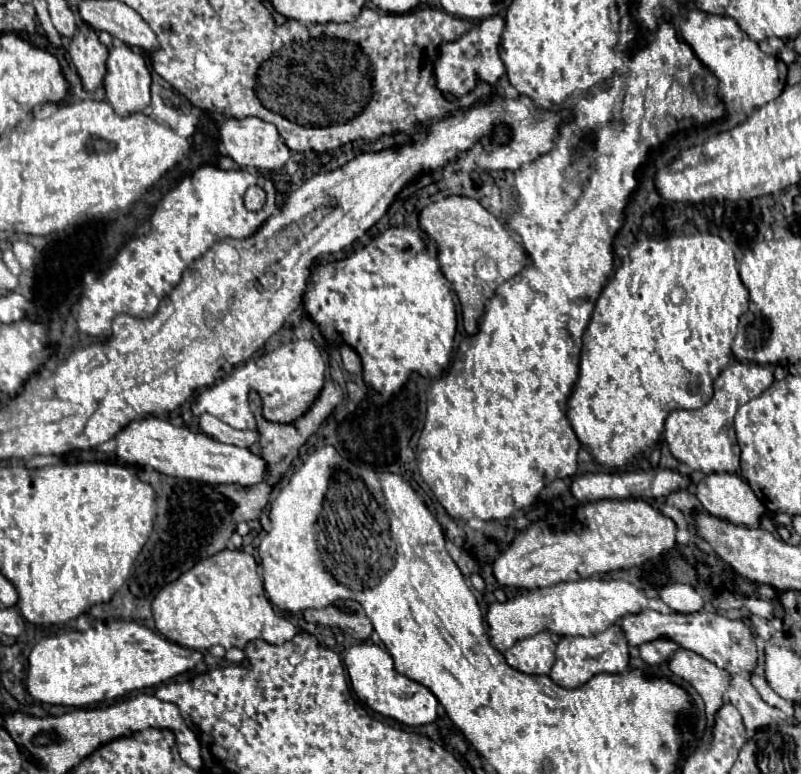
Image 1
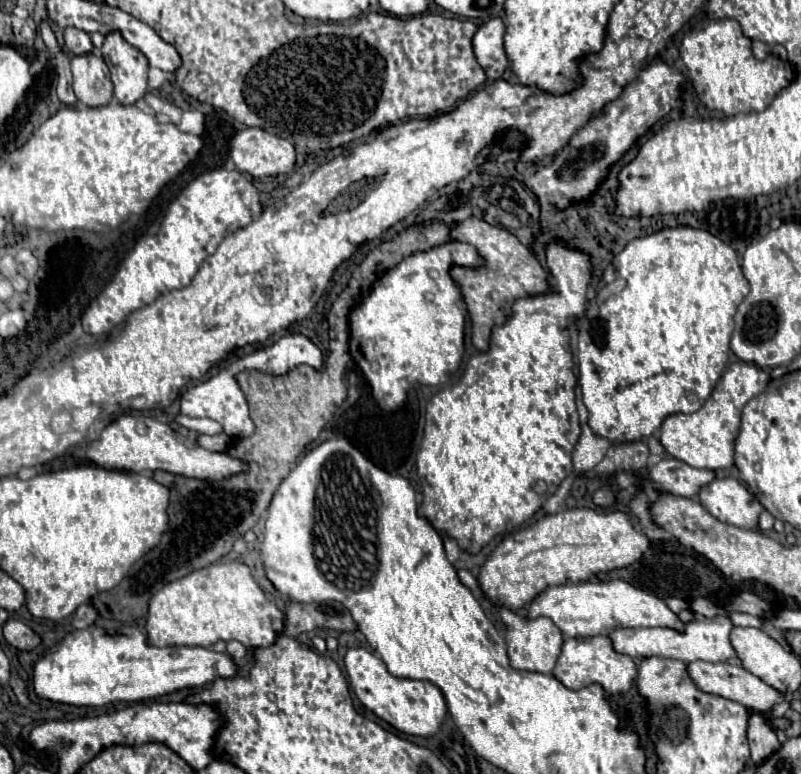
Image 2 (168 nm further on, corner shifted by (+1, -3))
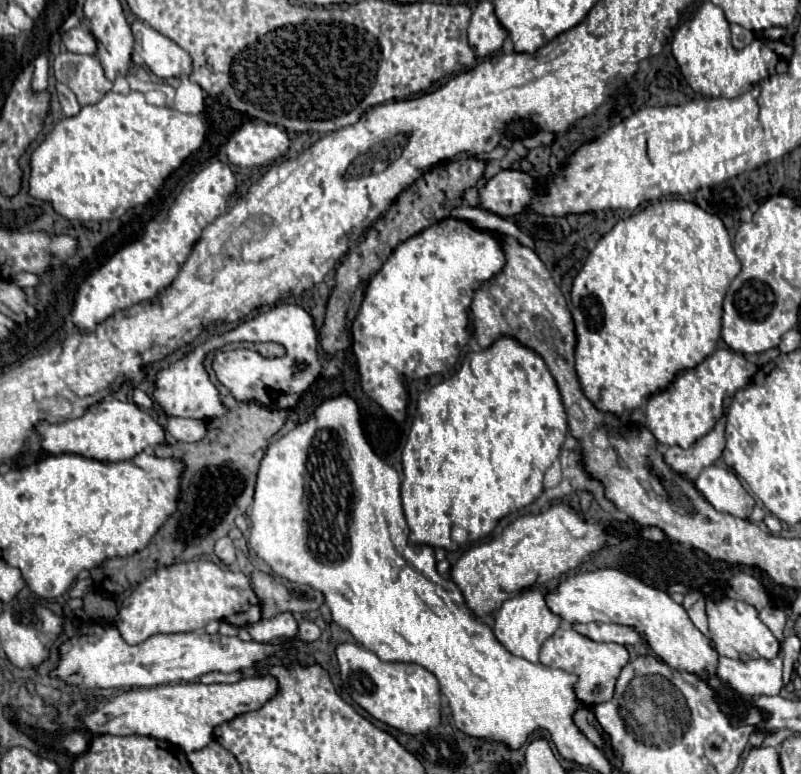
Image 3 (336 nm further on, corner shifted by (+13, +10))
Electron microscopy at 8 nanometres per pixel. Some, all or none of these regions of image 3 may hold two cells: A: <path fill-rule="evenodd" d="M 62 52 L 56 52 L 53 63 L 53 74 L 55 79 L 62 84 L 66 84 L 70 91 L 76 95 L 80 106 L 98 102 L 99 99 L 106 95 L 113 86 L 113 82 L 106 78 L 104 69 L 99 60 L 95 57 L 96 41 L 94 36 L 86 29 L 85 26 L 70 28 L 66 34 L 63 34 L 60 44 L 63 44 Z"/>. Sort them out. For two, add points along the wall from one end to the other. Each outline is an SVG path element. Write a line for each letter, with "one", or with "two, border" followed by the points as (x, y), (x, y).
A: two, border (62, 48), (64, 47), (75, 53), (94, 55)

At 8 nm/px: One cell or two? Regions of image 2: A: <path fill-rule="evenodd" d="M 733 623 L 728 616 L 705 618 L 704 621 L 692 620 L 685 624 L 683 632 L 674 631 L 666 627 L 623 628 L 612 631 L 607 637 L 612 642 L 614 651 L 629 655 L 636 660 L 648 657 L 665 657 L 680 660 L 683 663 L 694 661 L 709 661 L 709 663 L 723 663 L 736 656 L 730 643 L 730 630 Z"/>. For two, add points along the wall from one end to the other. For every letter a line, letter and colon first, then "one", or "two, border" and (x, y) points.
A: one

